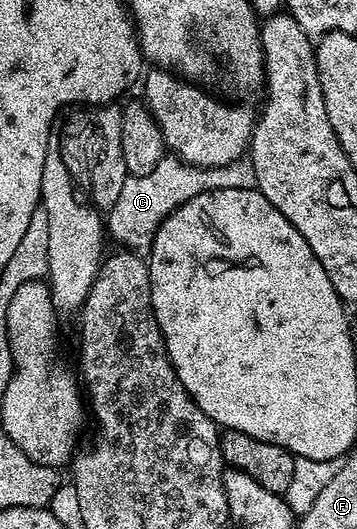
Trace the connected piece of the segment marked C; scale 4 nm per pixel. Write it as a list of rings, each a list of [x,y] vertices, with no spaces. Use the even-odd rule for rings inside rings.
[[[166,156],[147,176],[135,178],[126,177],[123,188],[119,188],[119,198],[107,211],[107,234],[117,242],[122,242],[122,247],[144,247],[152,239],[154,232],[161,222],[171,212],[175,212],[187,200],[199,196],[208,190],[222,190],[223,188],[250,189],[254,185],[253,163],[249,160],[234,160],[224,166],[210,166],[202,168],[190,166],[176,156]]]

